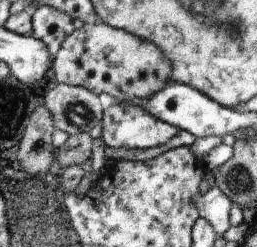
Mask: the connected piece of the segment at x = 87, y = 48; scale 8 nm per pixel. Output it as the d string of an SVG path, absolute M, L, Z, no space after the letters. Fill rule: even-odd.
M86 23L74 29L62 41L52 68L59 83L84 87L98 96L106 92L126 103L150 99L169 82L174 82L171 62L160 47L106 23Z

